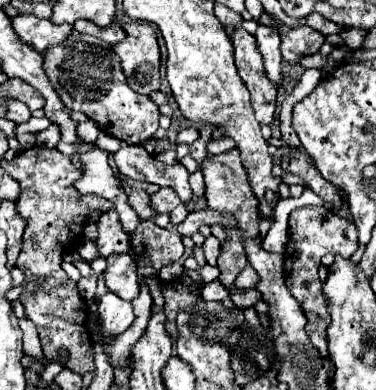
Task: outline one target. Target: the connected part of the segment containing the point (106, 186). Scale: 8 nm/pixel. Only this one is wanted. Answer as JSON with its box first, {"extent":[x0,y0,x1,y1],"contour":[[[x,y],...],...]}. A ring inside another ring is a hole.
{"extent":[75,142,139,234],"contour":[[[81,142],[79,154],[81,154],[85,174],[81,180],[75,182],[75,188],[79,188],[79,192],[99,194],[99,196],[105,196],[107,200],[111,200],[115,204],[123,230],[127,230],[131,234],[139,224],[139,216],[129,206],[123,186],[113,176],[113,170],[109,166],[109,152],[105,152],[105,150],[91,152],[93,148],[95,148],[93,144]]]}

